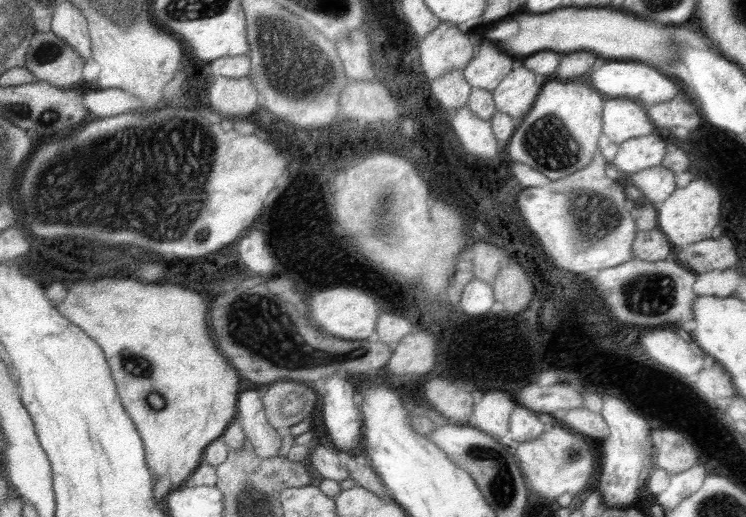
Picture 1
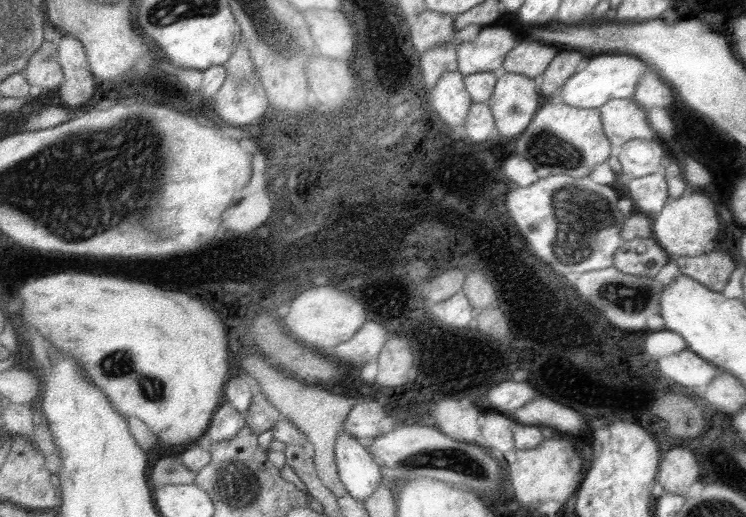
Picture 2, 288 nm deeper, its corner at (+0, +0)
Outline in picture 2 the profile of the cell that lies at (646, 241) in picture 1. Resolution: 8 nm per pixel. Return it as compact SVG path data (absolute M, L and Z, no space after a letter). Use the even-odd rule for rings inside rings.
M635 238L623 242L613 252L613 268L623 274L655 278L659 268L665 266L669 258L671 256L665 254L665 250L661 250L653 238Z

